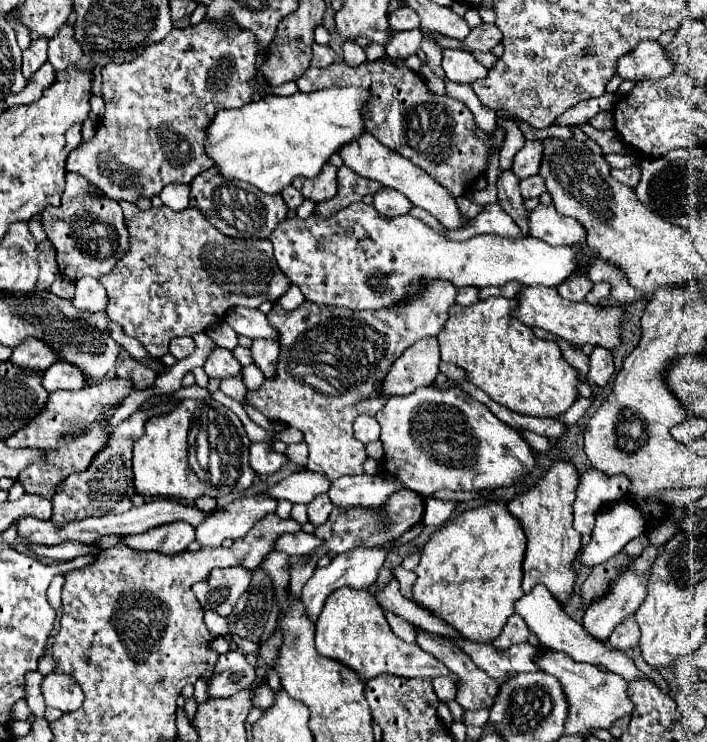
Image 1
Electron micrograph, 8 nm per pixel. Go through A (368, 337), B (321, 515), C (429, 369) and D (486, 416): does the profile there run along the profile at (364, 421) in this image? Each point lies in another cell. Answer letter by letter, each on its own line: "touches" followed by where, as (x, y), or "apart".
A: touches (352, 428)
B: apart
C: apart
D: touches (379, 426)

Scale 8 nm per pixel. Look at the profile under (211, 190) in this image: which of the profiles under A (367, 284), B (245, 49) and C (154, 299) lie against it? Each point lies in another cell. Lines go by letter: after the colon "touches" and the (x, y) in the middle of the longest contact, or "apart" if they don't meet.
A: touches (276, 226)
B: touches (200, 172)
C: touches (222, 232)

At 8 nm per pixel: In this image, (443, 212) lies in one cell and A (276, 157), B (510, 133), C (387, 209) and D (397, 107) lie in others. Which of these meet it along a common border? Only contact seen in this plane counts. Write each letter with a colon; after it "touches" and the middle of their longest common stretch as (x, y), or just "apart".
A: touches (352, 141)
B: apart
C: touches (400, 193)
D: touches (424, 171)

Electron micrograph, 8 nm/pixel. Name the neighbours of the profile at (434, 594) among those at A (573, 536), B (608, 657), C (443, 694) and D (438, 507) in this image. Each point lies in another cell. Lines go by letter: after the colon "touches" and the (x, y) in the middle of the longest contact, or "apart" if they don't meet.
A: touches (524, 548)
B: touches (516, 600)
C: apart
D: touches (445, 523)

